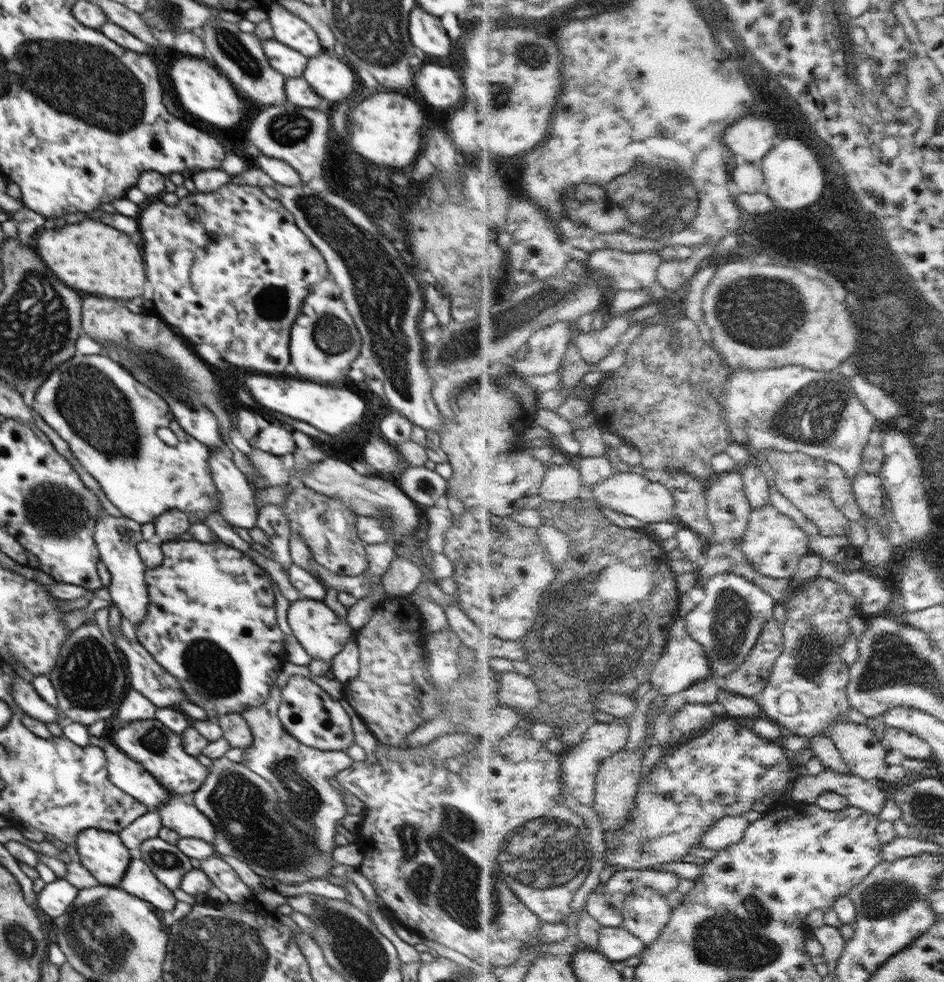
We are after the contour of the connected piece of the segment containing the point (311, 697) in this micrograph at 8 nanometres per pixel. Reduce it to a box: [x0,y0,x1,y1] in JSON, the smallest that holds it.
[277,676,354,751]

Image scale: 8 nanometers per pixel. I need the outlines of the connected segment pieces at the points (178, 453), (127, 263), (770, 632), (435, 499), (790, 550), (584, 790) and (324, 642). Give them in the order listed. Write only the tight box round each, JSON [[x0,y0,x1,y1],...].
[[31,354,218,525],[35,220,146,299],[722,618,786,698],[396,466,447,509],[742,503,811,581],[562,719,631,808],[287,598,356,662]]

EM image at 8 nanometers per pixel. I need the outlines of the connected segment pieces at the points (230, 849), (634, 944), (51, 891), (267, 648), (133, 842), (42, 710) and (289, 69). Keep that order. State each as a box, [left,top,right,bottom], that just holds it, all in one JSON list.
[[194,757,336,884],[599,926,647,962],[37,878,78,919],[135,539,286,720],[118,809,163,853],[13,674,59,725],[261,39,309,77]]

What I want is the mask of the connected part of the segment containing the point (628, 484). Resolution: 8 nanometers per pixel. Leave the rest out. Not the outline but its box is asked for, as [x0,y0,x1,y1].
[593,472,679,524]

